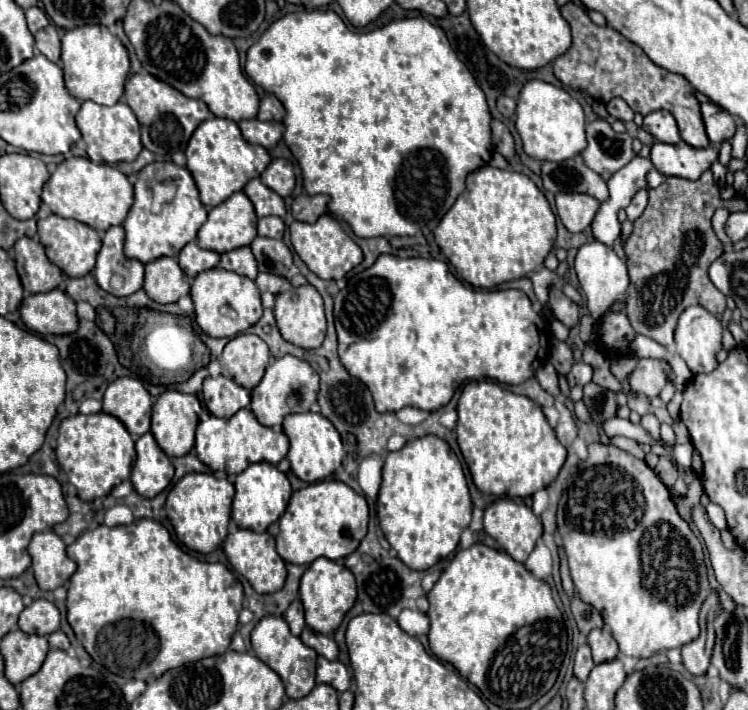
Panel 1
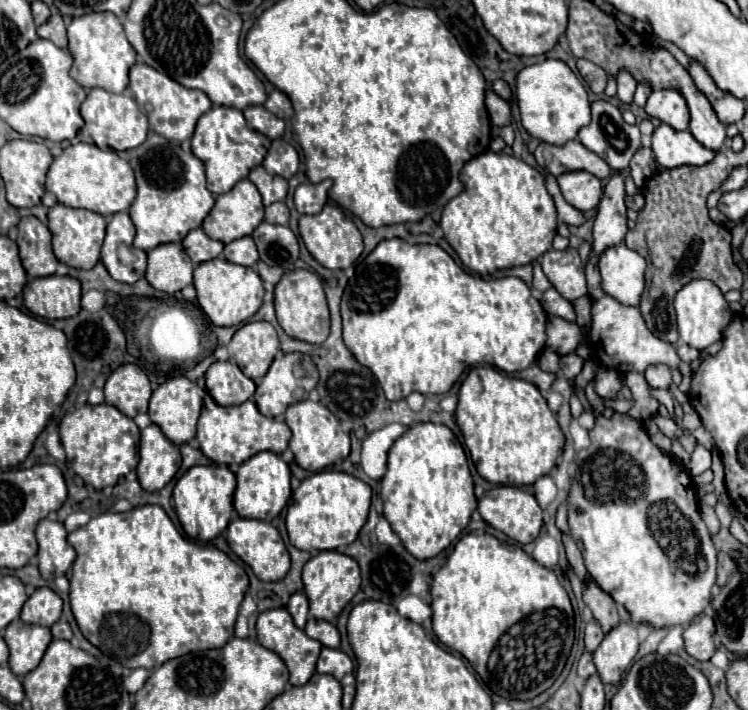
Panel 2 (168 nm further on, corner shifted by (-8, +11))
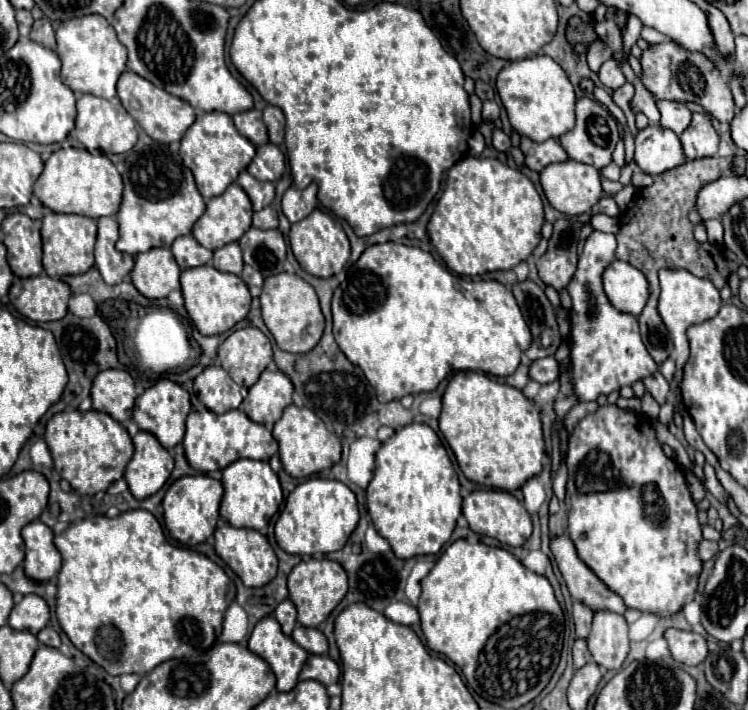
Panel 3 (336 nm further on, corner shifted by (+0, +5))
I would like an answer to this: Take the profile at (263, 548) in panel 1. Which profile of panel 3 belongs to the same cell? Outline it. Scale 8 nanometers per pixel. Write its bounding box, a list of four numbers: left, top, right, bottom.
[214,524,278,588]

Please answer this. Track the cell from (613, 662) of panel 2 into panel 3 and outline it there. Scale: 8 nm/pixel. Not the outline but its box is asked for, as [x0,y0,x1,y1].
[586,612,630,668]

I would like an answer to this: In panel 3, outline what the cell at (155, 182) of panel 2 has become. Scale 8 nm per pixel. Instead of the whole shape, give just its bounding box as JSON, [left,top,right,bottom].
[116,132,206,256]

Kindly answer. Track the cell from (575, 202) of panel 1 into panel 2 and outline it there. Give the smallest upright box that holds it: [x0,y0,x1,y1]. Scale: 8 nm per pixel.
[556,170,602,212]

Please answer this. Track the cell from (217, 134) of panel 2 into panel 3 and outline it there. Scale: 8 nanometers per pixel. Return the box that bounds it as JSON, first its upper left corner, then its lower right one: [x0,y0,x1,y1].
[180,112,256,200]

